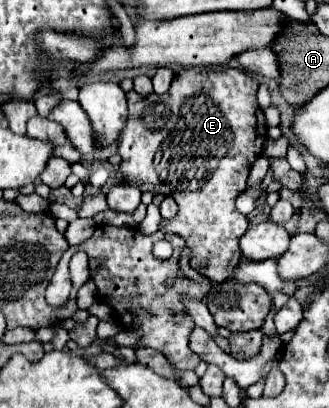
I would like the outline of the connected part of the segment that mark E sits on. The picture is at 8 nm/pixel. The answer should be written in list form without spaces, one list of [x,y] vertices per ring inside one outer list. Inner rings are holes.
[[[181,69],[165,95],[141,97],[135,91],[127,93],[129,121],[119,137],[119,155],[123,159],[119,171],[127,183],[143,191],[171,195],[177,201],[177,217],[161,225],[161,231],[181,235],[191,249],[189,265],[217,283],[229,279],[241,259],[239,239],[249,229],[249,221],[235,209],[235,199],[247,189],[251,167],[267,145],[267,125],[257,103],[257,87],[259,83],[241,69],[219,69],[209,71],[209,75],[199,69]]]

